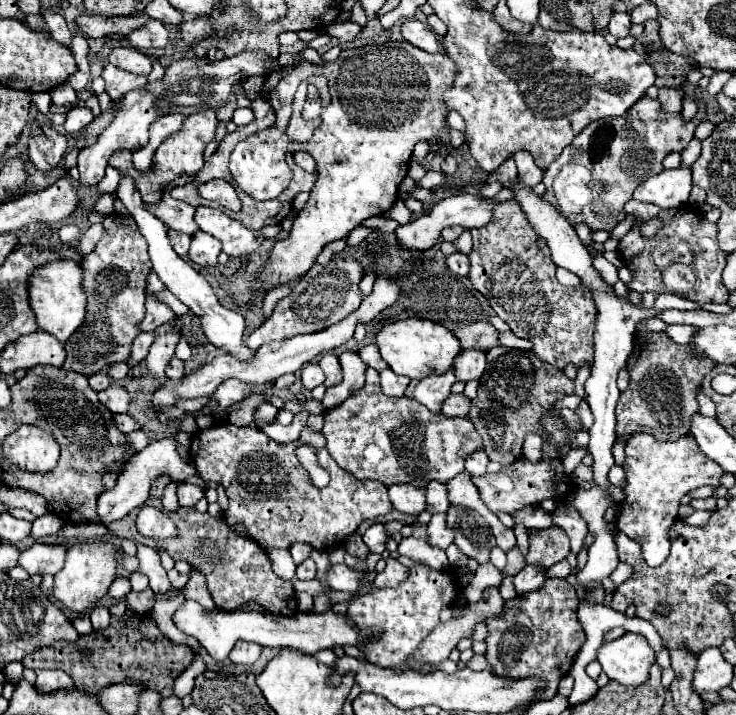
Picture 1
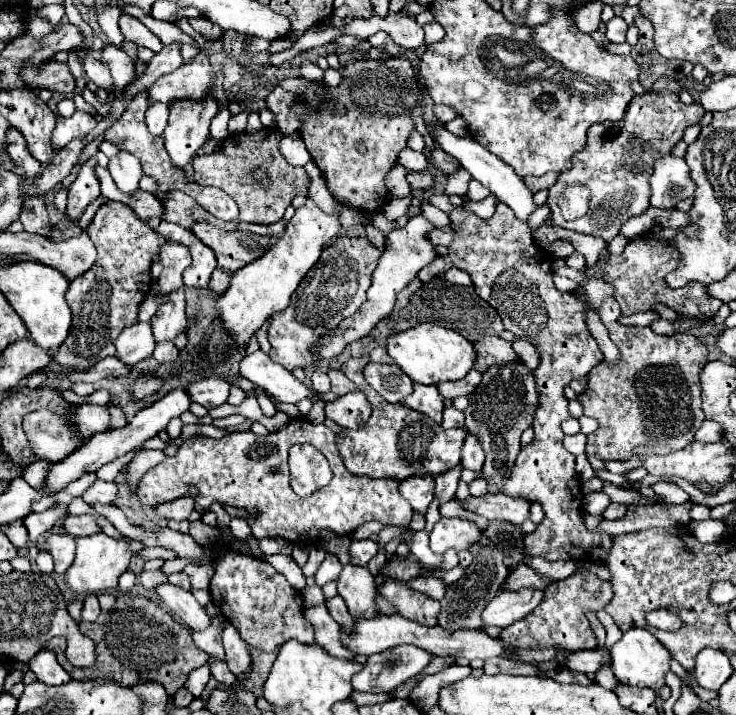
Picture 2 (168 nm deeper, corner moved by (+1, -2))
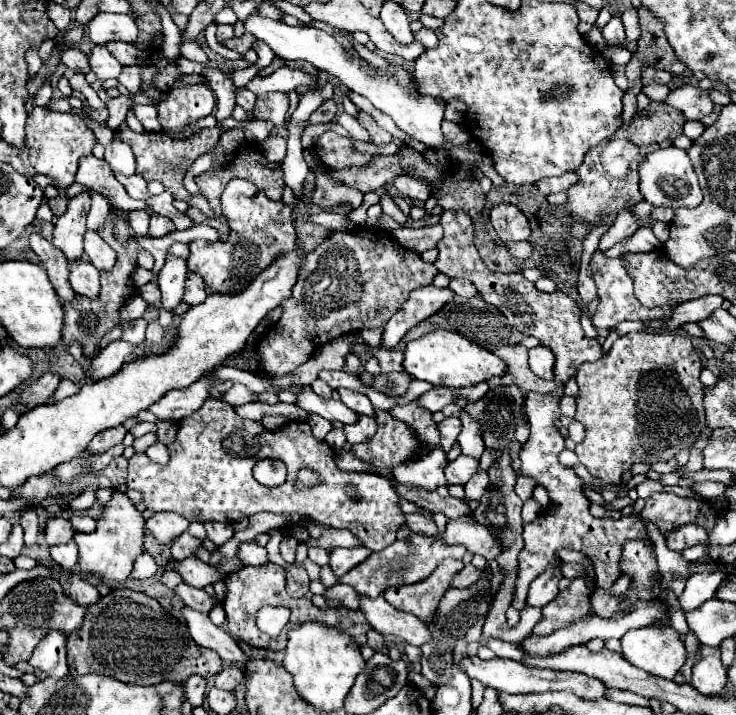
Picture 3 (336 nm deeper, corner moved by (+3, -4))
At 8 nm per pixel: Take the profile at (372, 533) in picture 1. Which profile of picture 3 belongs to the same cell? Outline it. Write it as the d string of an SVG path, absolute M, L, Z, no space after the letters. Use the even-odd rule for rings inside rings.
M360 546L360 548L334 548L330 552L330 568L340 578L346 572L350 572L354 566L364 562L364 558L368 558L370 554L372 552L364 546Z

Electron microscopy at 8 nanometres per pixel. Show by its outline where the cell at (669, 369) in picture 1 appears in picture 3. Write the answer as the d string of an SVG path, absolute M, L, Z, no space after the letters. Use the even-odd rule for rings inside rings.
M630 332L618 338L606 358L584 364L578 368L578 412L576 420L586 426L586 438L576 446L576 456L588 472L606 484L620 484L620 478L634 462L668 462L674 456L690 448L700 430L706 426L704 406L702 406L702 354L694 348L690 336L682 334L652 334L652 332Z

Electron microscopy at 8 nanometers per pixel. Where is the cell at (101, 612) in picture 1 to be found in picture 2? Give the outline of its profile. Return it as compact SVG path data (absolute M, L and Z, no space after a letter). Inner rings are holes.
M86 596L84 598L84 608L82 608L82 620L86 622L94 622L100 614L100 604L96 596Z

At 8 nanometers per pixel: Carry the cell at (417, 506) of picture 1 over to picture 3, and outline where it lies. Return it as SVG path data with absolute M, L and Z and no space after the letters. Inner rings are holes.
M432 448L428 454L396 466L392 472L402 486L434 492L438 486L446 484L446 478L444 478L446 464L448 464L446 452L440 448Z

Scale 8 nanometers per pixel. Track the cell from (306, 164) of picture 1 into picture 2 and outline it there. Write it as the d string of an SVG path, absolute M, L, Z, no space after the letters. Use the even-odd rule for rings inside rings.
M290 134L290 136L282 136L280 144L278 144L282 156L286 158L288 164L292 166L304 166L310 160L310 154L300 138L300 134Z

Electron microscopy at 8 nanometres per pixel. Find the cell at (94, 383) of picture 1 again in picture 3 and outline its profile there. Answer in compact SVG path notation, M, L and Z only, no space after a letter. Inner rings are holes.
M64 380L64 382L56 388L54 398L56 398L56 400L64 400L64 398L74 396L74 394L78 394L78 392L80 392L80 386L78 386L78 384L74 384L74 382L70 382L70 380Z

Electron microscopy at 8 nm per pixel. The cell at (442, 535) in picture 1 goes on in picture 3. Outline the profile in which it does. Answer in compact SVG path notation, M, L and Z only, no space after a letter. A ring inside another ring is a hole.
M472 516L468 518L456 518L448 520L446 530L442 532L444 544L462 544L468 552L484 556L488 562L492 562L500 554L500 542L492 538L492 534L480 526Z

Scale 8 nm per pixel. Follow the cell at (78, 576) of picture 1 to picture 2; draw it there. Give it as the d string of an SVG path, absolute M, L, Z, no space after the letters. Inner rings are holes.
M98 532L88 538L76 538L76 560L66 572L66 584L74 590L76 596L88 596L88 594L102 594L102 592L112 592L118 588L118 578L128 570L130 558L142 550L138 542L124 542L124 540L114 540L108 538L106 534Z

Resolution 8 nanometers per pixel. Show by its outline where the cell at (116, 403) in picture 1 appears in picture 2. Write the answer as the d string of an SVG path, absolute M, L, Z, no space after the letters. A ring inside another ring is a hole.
M110 406L110 416L112 416L112 420L110 420L110 424L108 424L108 428L110 428L110 430L116 430L116 428L126 426L126 416L124 416L122 408Z

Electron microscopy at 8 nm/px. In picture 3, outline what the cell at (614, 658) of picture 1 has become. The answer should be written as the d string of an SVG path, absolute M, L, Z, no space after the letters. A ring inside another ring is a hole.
M646 626L622 636L622 656L644 672L672 680L686 662L686 650L674 628Z

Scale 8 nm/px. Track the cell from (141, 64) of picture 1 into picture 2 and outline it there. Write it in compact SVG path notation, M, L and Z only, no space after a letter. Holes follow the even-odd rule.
M106 44L102 48L100 60L110 68L110 74L114 78L114 84L118 90L122 90L134 78L134 62L124 50L120 50L112 44Z

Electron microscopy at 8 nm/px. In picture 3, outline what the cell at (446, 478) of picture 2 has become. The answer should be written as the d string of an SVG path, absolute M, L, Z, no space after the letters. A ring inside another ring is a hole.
M460 454L454 462L448 462L444 474L446 484L466 484L478 472L478 460Z

